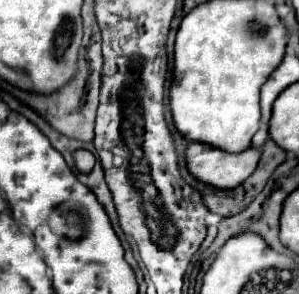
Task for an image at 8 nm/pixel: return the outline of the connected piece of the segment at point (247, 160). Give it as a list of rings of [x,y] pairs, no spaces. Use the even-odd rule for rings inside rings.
[[[190,143],[186,149],[186,169],[194,179],[216,189],[234,189],[248,179],[258,165],[260,151],[250,147],[244,153],[230,155],[202,143]]]

